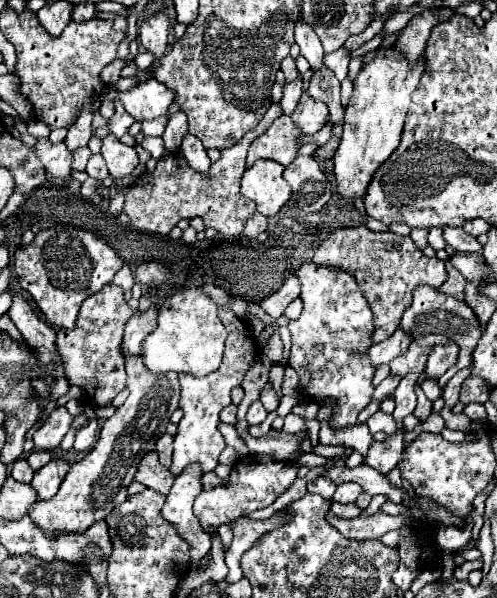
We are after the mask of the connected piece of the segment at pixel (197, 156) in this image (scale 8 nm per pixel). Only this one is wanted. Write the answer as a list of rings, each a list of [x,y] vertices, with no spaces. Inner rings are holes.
[[[187,134],[187,136],[183,138],[181,152],[183,152],[185,160],[189,162],[189,166],[191,166],[193,170],[203,172],[203,174],[209,172],[209,168],[211,168],[211,160],[209,160],[207,150],[203,148],[203,144],[201,144],[199,138],[195,138],[193,134]]]

